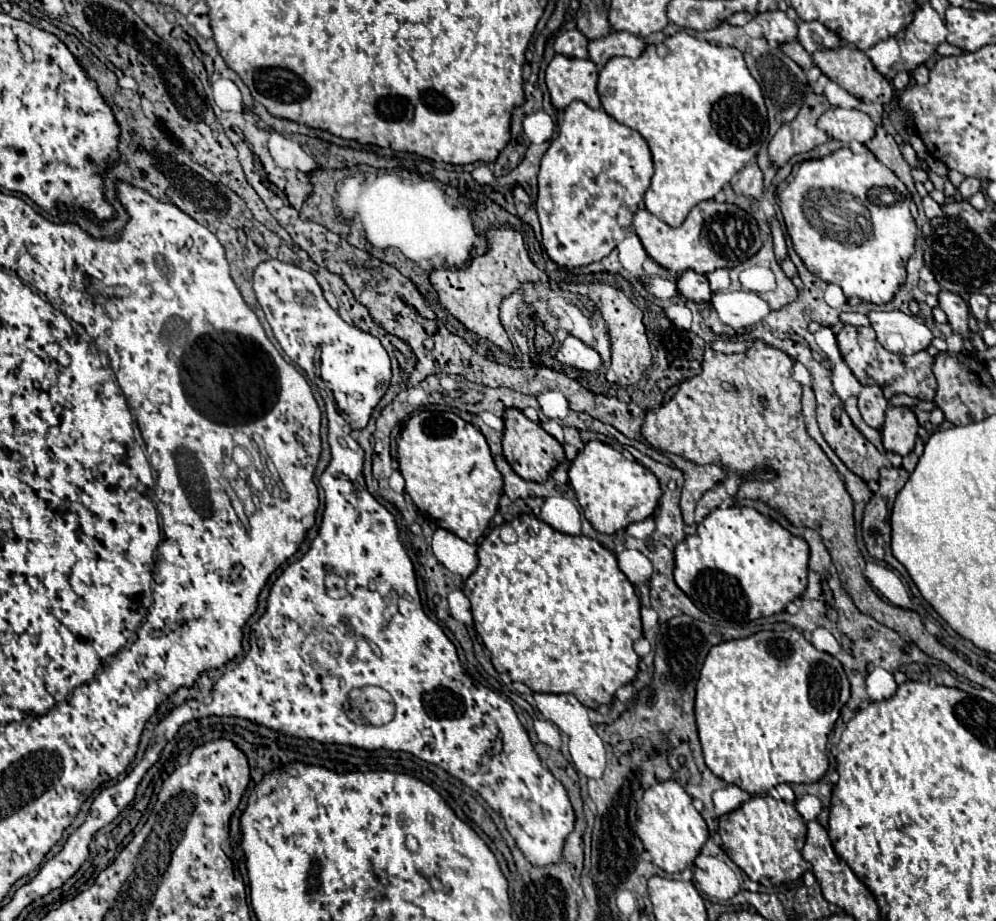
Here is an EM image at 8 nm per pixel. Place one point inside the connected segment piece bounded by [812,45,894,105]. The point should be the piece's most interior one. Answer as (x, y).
(849, 67)

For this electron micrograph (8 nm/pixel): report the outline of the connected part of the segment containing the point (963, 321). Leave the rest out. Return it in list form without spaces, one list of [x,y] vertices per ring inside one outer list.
[[[940,291],[938,295],[938,307],[946,313],[948,325],[952,327],[952,333],[958,333],[962,339],[970,341],[970,329],[968,329],[968,305],[960,295],[954,295],[950,291]]]

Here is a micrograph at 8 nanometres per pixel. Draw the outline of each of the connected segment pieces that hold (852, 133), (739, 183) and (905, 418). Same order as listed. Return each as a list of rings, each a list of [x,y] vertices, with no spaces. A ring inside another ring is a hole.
[[[828,109],[816,123],[830,139],[850,143],[850,141],[860,141],[866,143],[876,135],[876,125],[874,121],[858,111],[858,109]]]
[[[748,165],[744,167],[732,181],[730,181],[732,189],[738,195],[746,195],[752,197],[756,201],[762,199],[762,191],[764,191],[764,183],[762,183],[762,171],[758,169],[758,165]]]
[[[888,407],[886,421],[882,425],[882,443],[886,451],[906,455],[914,449],[918,421],[908,407]]]

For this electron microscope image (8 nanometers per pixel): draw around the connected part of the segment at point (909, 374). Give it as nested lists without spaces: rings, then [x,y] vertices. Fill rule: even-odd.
[[[844,325],[840,333],[836,335],[838,347],[846,359],[856,363],[860,369],[864,369],[870,377],[876,377],[878,387],[882,389],[884,397],[890,399],[894,395],[906,393],[910,397],[918,397],[920,400],[931,401],[936,393],[936,380],[932,372],[934,359],[926,353],[914,353],[912,357],[906,355],[894,355],[886,351],[878,341],[876,333],[872,327],[854,327],[854,325]]]

